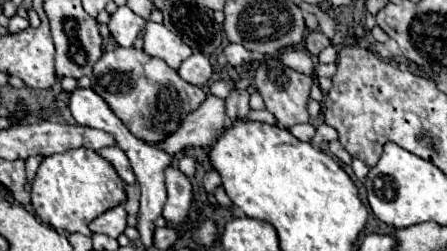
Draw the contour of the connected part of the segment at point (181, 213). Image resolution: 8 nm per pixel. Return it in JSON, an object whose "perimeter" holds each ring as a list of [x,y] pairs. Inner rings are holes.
{"perimeter":[[[168,167],[164,171],[166,175],[166,191],[168,191],[168,199],[164,203],[164,219],[172,225],[180,225],[188,211],[190,211],[190,201],[192,201],[192,183],[184,177],[182,171]]]}

